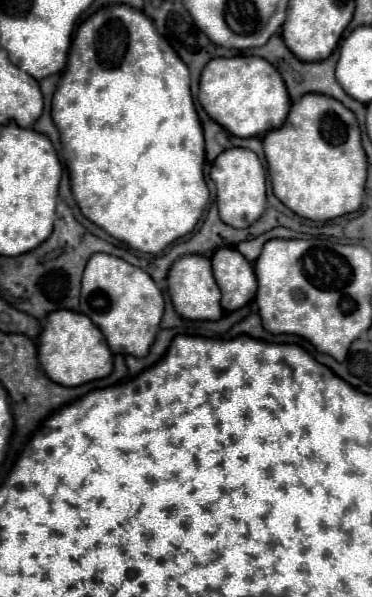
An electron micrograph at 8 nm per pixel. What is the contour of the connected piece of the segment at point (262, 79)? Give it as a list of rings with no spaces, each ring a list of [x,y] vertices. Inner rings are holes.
[[[246,55],[212,59],[202,71],[198,101],[216,123],[220,123],[230,135],[242,139],[264,137],[268,131],[282,127],[290,111],[290,95],[274,65],[266,63],[262,57]]]

